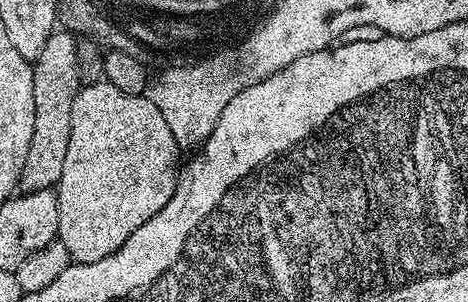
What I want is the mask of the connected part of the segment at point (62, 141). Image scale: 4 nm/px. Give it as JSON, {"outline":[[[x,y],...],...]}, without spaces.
{"outline":[[[64,30],[51,32],[44,50],[32,62],[32,102],[36,102],[36,123],[32,125],[32,143],[28,146],[28,158],[18,174],[17,191],[35,192],[54,188],[60,174],[64,174],[64,157],[68,150],[68,134],[72,130],[72,102],[80,87],[76,51]]]}

